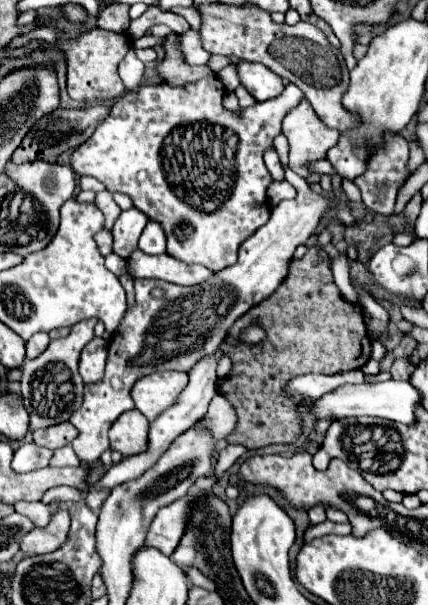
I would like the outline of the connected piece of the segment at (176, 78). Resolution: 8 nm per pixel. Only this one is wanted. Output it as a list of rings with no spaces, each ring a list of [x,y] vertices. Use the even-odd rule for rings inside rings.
[[[168,36],[164,48],[166,48],[166,58],[158,66],[160,74],[164,76],[164,82],[168,82],[168,84],[188,84],[188,82],[196,82],[196,80],[212,74],[212,70],[206,68],[206,66],[188,66],[182,60],[176,36]]]

